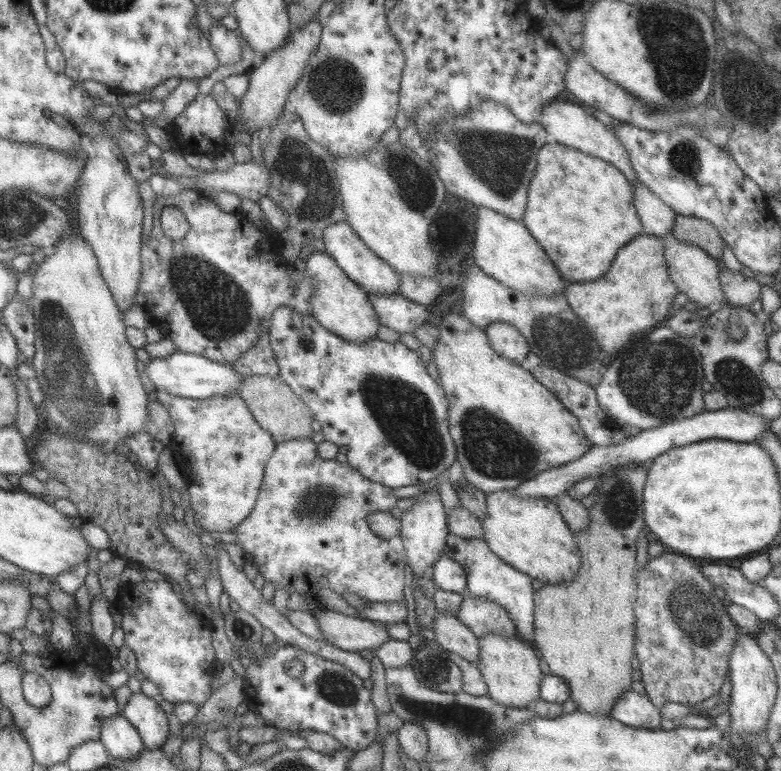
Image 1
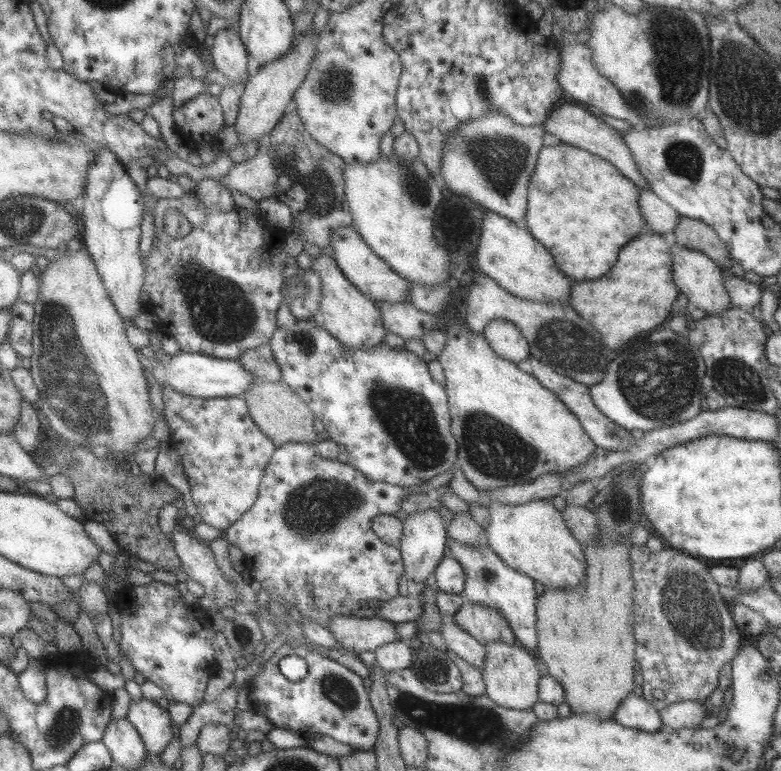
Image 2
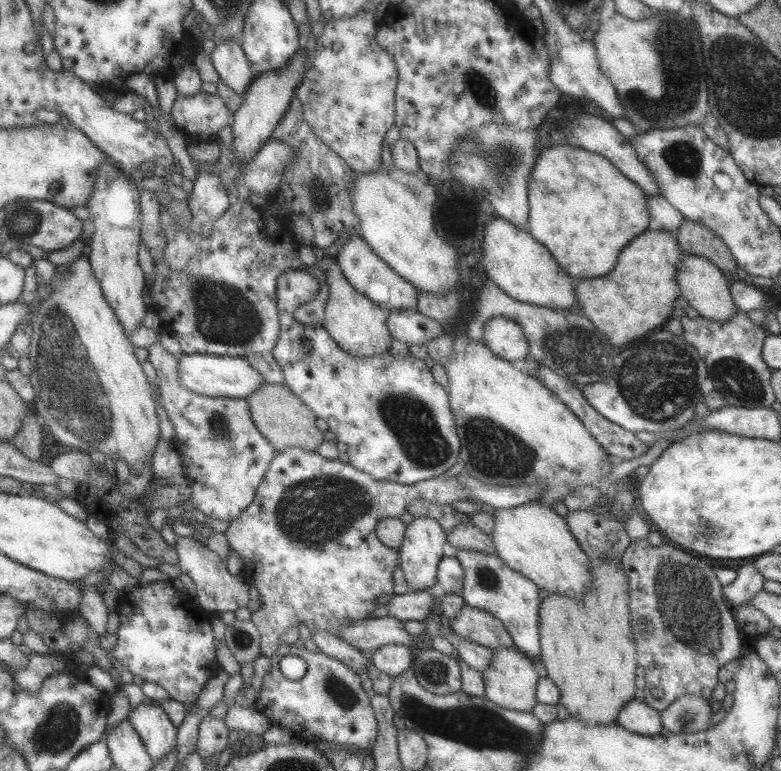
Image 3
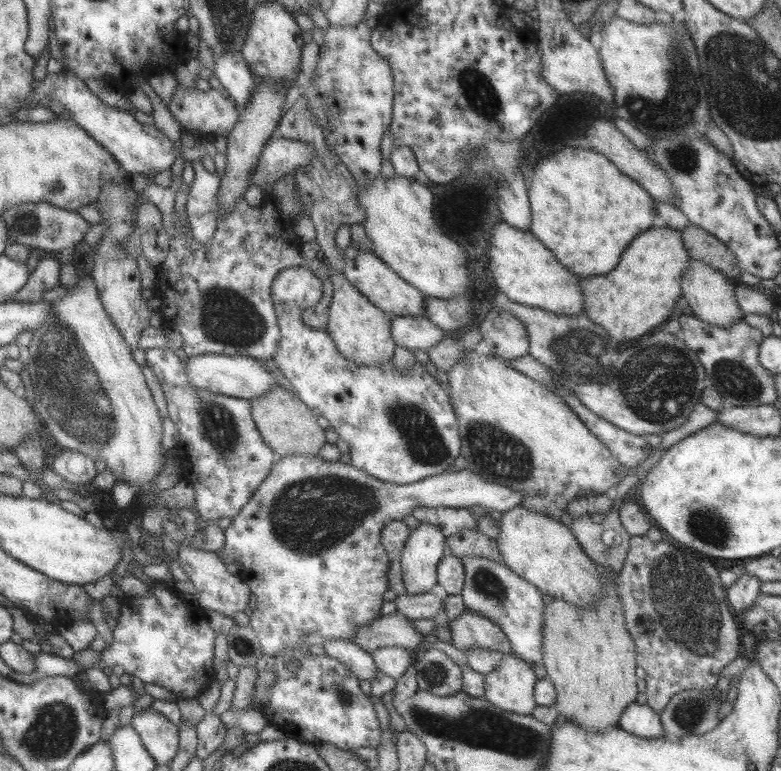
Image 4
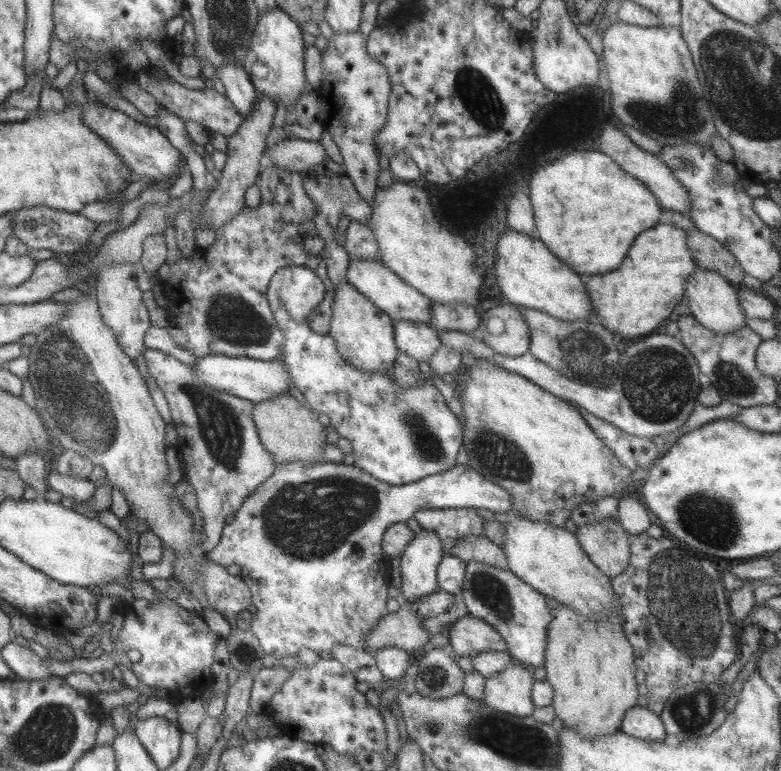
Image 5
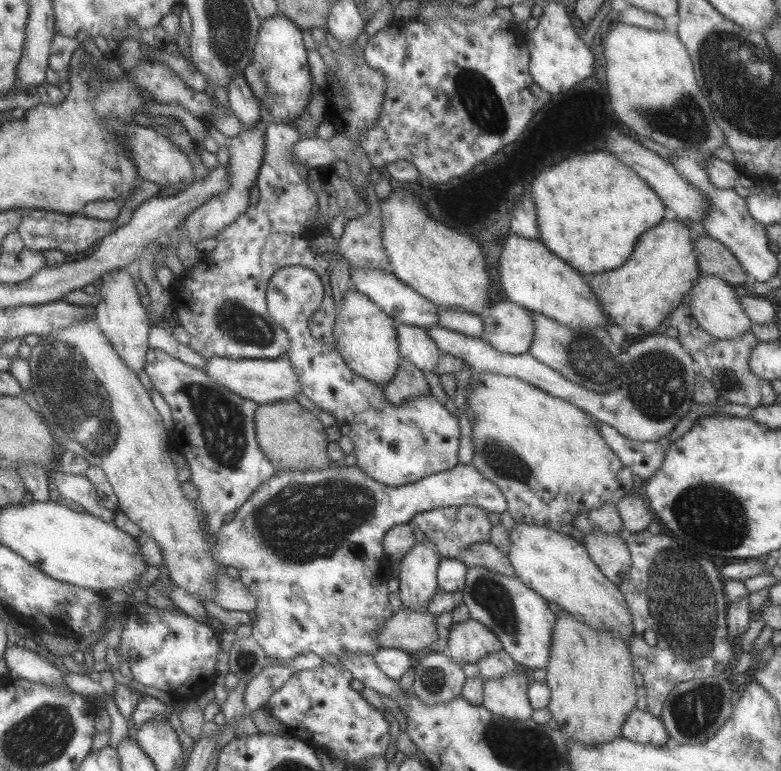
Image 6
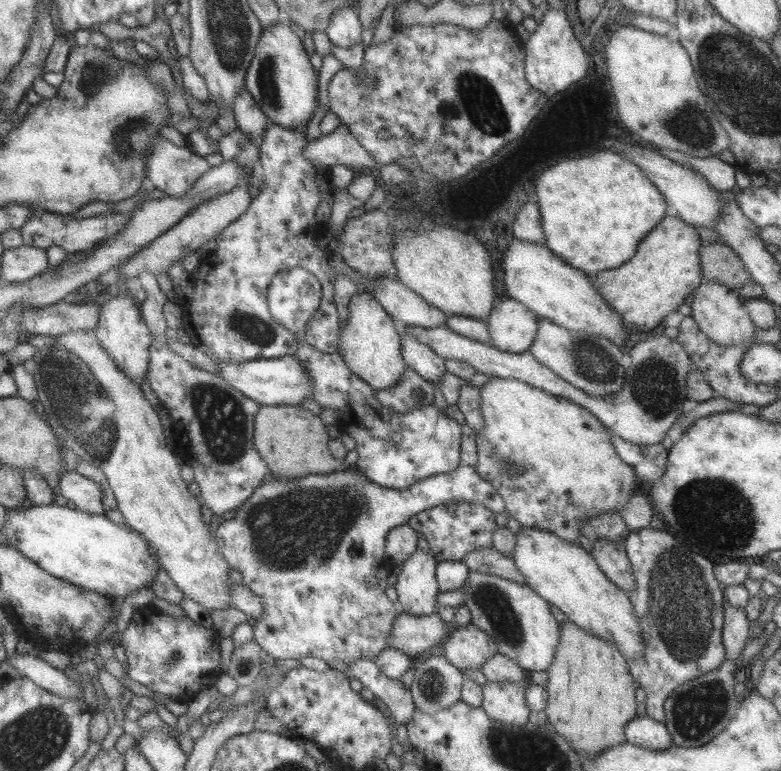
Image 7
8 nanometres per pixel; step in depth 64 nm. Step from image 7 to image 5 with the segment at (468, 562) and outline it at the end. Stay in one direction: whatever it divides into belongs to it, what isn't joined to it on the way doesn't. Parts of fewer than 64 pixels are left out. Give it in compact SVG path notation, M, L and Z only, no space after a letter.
M469 535L455 541L451 555L465 563L483 562L499 569L509 569L505 554L499 545L493 544L485 535Z

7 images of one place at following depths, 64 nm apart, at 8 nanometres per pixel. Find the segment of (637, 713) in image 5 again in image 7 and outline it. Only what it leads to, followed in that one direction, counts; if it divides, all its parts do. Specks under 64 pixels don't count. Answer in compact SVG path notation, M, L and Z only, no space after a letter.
M636 715L625 724L624 738L627 744L644 750L664 750L672 742L671 735L664 724L646 715Z

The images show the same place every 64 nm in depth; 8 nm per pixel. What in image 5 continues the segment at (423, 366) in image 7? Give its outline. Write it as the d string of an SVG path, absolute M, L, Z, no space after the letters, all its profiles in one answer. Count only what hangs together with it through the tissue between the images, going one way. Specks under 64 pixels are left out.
M395 321L393 338L398 352L405 353L415 361L428 361L441 345L439 333L430 323Z

